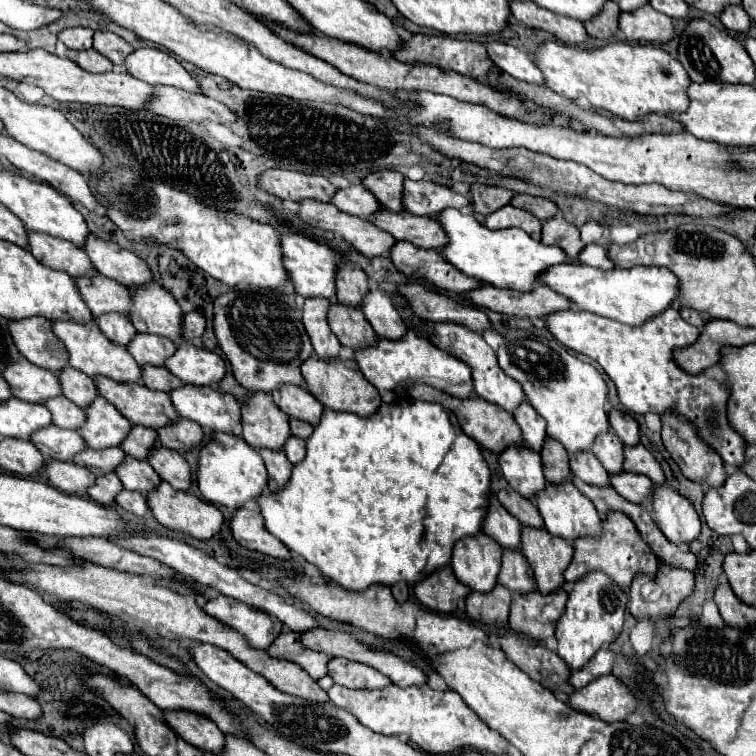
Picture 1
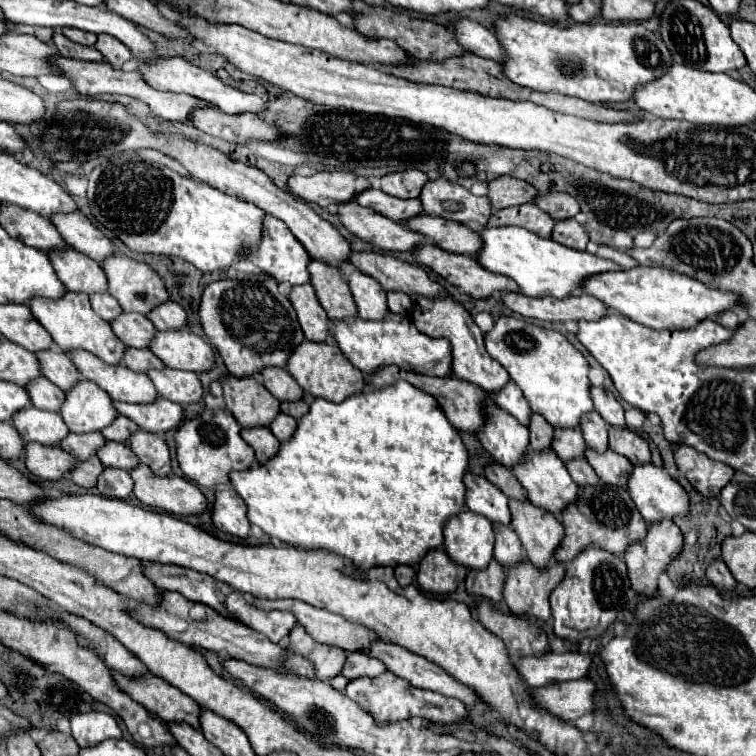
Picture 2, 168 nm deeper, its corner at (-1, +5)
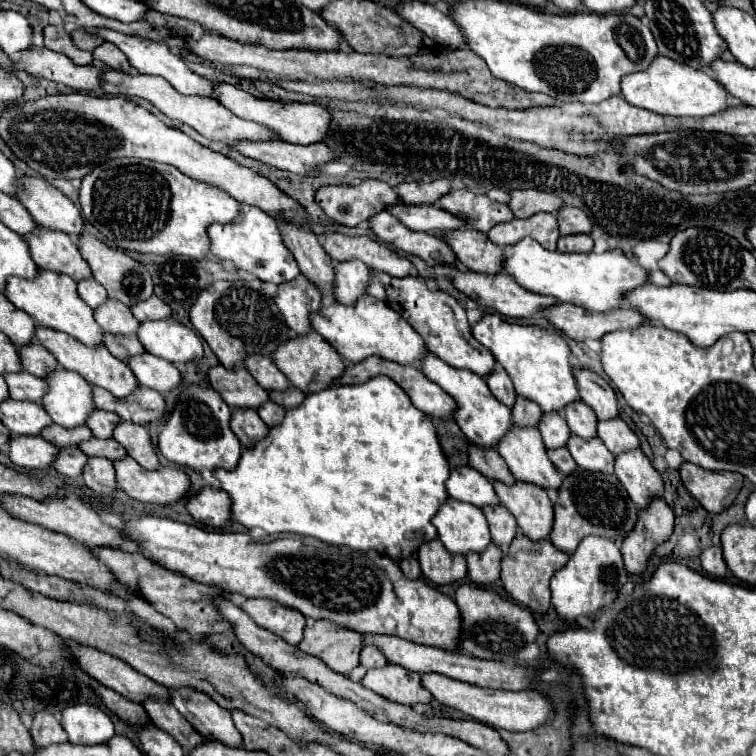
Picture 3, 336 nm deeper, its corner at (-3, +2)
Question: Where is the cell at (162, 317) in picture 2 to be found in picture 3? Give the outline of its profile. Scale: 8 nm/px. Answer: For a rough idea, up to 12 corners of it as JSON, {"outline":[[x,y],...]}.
{"outline":[[156,296],[138,302],[130,310],[136,320],[162,320],[172,314],[170,306]]}

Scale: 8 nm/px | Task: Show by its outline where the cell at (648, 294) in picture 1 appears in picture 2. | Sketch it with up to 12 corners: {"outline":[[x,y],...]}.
{"outline":[[642,265],[590,275],[582,293],[652,329],[690,329],[732,293]]}

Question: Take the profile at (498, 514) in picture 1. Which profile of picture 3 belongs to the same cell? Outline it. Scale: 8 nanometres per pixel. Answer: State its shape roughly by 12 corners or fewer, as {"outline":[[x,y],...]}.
{"outline":[[460,466],[446,480],[448,496],[478,508],[498,504],[488,478]]}

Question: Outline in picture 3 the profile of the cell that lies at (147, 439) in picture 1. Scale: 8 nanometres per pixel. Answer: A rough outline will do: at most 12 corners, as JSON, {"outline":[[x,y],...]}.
{"outline":[[94,410],[86,426],[96,438],[112,438],[120,418],[106,410]]}

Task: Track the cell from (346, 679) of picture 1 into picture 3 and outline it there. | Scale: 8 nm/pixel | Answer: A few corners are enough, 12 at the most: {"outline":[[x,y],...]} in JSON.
{"outline":[[366,644],[360,654],[360,664],[366,670],[388,664],[378,646]]}

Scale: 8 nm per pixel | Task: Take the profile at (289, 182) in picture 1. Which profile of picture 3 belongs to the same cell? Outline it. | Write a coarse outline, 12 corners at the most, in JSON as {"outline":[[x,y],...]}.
{"outline":[[378,180],[316,192],[322,210],[358,226],[392,204],[396,190]]}

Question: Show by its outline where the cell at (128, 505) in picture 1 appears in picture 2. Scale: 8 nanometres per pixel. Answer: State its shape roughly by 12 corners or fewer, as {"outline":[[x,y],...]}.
{"outline":[[106,467],[96,489],[104,497],[128,499],[130,473]]}

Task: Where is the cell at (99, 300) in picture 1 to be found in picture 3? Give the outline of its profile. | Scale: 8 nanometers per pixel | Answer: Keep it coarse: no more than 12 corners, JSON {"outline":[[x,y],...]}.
{"outline":[[34,228],[24,236],[38,268],[74,280],[92,272],[74,238]]}

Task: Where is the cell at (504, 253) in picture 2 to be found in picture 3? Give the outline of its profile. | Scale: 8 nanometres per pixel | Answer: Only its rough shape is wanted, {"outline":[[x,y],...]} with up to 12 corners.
{"outline":[[532,238],[504,268],[520,286],[594,312],[648,272],[622,250],[548,252]]}

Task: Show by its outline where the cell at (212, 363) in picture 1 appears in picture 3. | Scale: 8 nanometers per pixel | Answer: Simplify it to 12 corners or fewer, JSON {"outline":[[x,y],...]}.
{"outline":[[172,318],[142,322],[150,354],[186,364],[204,354],[198,334]]}

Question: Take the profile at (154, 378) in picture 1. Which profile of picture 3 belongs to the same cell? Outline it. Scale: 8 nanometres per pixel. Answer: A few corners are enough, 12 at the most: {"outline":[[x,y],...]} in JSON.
{"outline":[[104,334],[104,346],[120,360],[146,352],[136,336]]}

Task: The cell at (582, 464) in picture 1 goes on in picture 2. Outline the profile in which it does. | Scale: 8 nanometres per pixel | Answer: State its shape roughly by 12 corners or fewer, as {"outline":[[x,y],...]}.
{"outline":[[580,429],[554,431],[554,453],[564,461],[580,459],[586,441]]}

